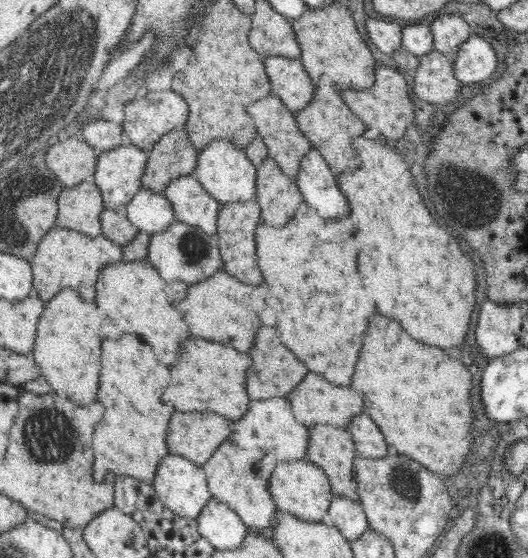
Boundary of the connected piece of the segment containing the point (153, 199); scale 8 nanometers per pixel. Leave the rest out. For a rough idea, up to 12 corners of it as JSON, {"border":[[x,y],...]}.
{"border":[[145,187],[124,213],[149,234],[166,232],[177,221],[165,194]]}

